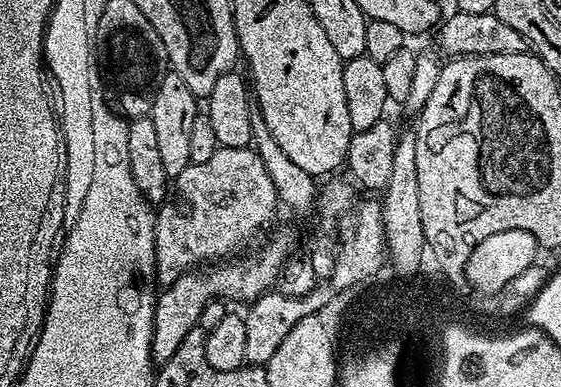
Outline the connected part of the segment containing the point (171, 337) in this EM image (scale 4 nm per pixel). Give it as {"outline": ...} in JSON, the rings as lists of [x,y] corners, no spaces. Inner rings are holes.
{"outline":[[[250,252],[243,260],[239,260],[231,259],[194,268],[157,295],[152,329],[154,364],[166,363],[171,358],[185,335],[200,324],[200,318],[213,299],[250,303],[270,290],[265,283],[265,257],[255,257]]]}

